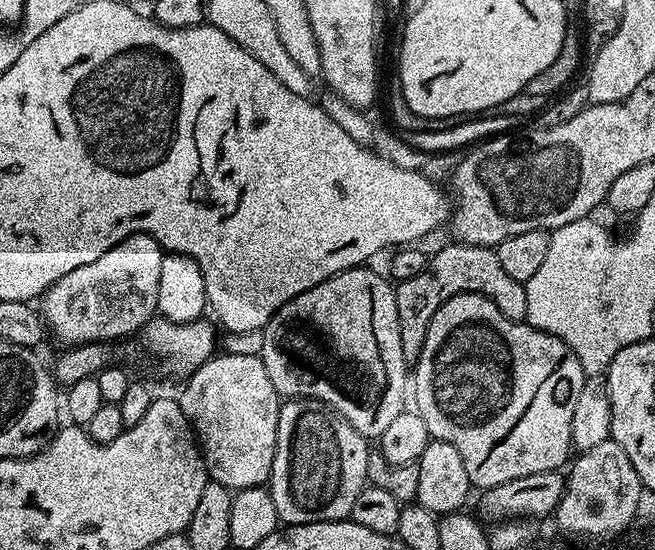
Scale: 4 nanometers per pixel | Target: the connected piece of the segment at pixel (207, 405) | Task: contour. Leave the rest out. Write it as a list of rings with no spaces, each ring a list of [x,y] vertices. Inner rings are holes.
[[[213,355],[183,381],[184,389],[178,393],[182,414],[186,414],[198,437],[208,475],[215,483],[229,490],[258,488],[272,479],[282,397],[274,390],[259,355],[220,355]]]

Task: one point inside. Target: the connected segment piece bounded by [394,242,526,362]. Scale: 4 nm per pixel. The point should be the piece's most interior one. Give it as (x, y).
(458, 267)

